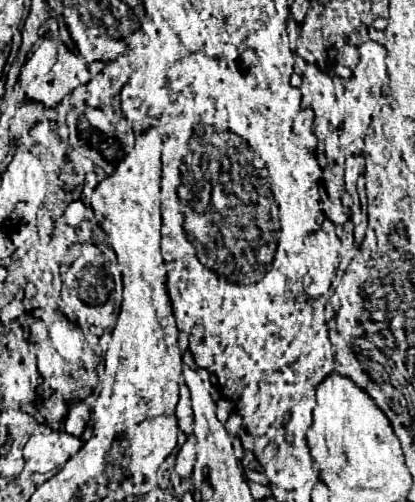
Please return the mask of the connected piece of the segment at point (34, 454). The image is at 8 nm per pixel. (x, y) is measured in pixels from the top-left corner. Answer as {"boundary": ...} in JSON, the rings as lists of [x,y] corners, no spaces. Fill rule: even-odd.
{"boundary":[[[36,429],[30,433],[28,443],[24,445],[24,457],[28,461],[28,471],[50,473],[62,467],[80,447],[84,441],[76,435],[66,431],[52,431],[52,429]]]}

